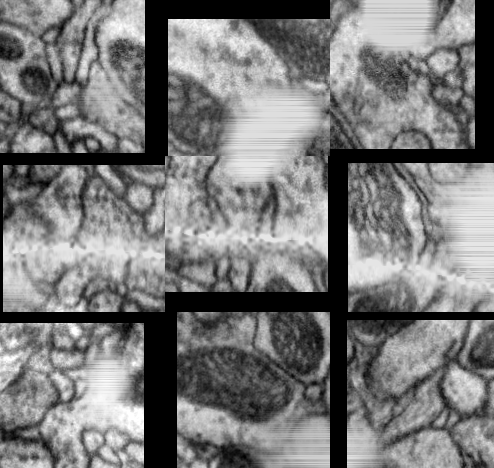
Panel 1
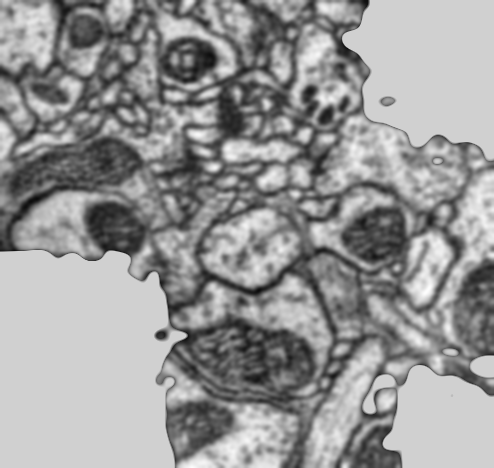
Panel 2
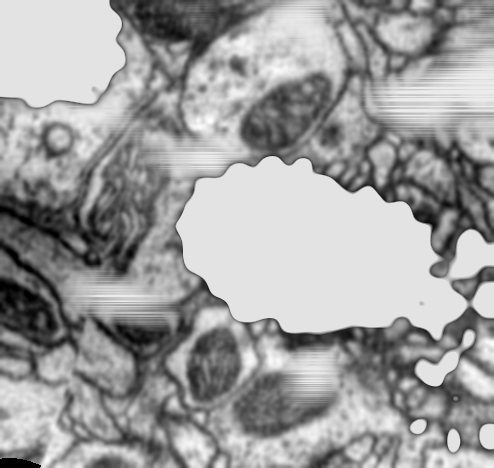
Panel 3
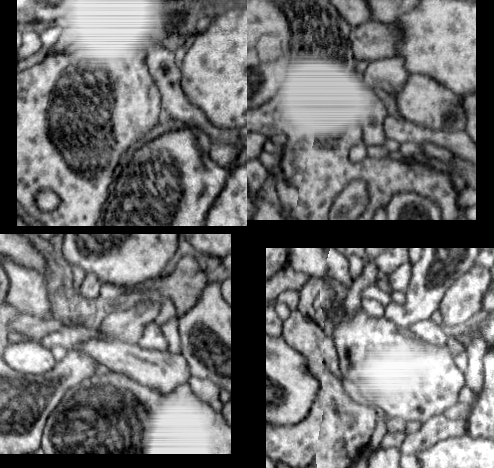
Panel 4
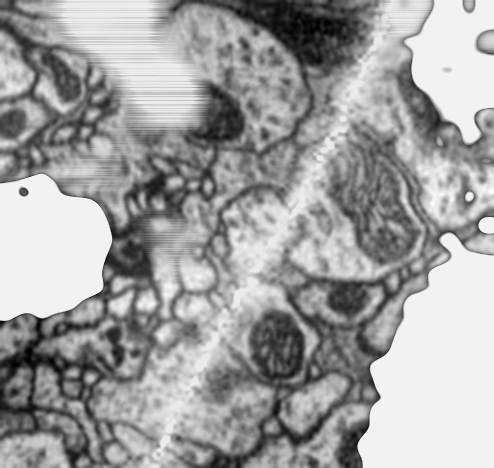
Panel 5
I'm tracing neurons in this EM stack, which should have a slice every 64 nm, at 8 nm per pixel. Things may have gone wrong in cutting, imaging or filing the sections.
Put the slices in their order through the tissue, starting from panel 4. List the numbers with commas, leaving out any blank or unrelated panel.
4, 2, 5, 3, 1

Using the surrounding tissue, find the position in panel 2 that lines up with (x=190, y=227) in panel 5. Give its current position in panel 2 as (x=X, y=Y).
(x=221, y=184)

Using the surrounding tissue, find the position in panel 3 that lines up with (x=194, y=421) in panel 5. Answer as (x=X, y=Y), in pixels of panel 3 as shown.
(x=293, y=450)

